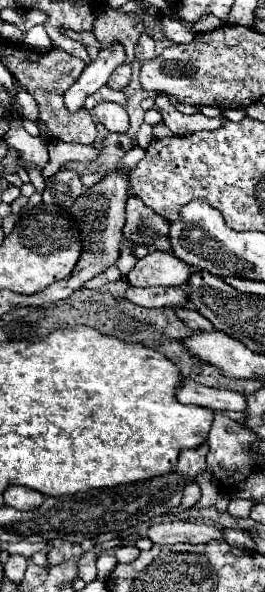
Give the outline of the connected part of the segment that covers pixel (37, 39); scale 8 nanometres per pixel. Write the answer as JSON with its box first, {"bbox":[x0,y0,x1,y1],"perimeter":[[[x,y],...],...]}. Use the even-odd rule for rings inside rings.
{"bbox":[23,25,53,51],"perimeter":[[[35,25],[23,39],[23,43],[29,47],[29,49],[37,49],[37,51],[49,51],[53,47],[53,43],[49,41],[49,35],[45,33],[45,27],[43,25]]]}

